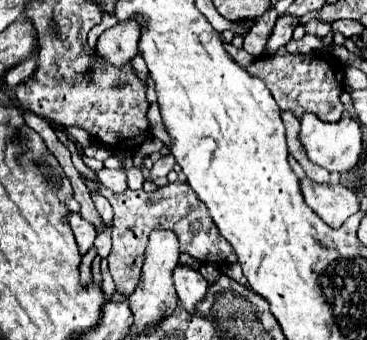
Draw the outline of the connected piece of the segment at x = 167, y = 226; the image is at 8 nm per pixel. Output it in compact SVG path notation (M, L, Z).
M82 176L84 184L88 186L90 194L94 194L96 190L110 202L110 206L114 208L114 228L112 228L112 250L108 256L108 268L110 274L114 278L116 290L120 294L130 296L134 292L134 288L140 282L140 272L142 272L142 264L144 264L144 252L146 252L146 244L148 244L148 236L154 230L172 230L178 236L178 244L180 244L180 252L190 254L192 258L200 260L202 264L232 264L236 262L236 254L230 248L230 244L226 242L226 238L222 238L222 234L218 232L216 224L212 222L208 208L198 200L198 196L194 194L194 190L186 184L186 182L174 182L168 186L158 188L156 192L144 192L144 190L126 190L122 194L114 194L108 188L96 188L96 184L88 178Z

